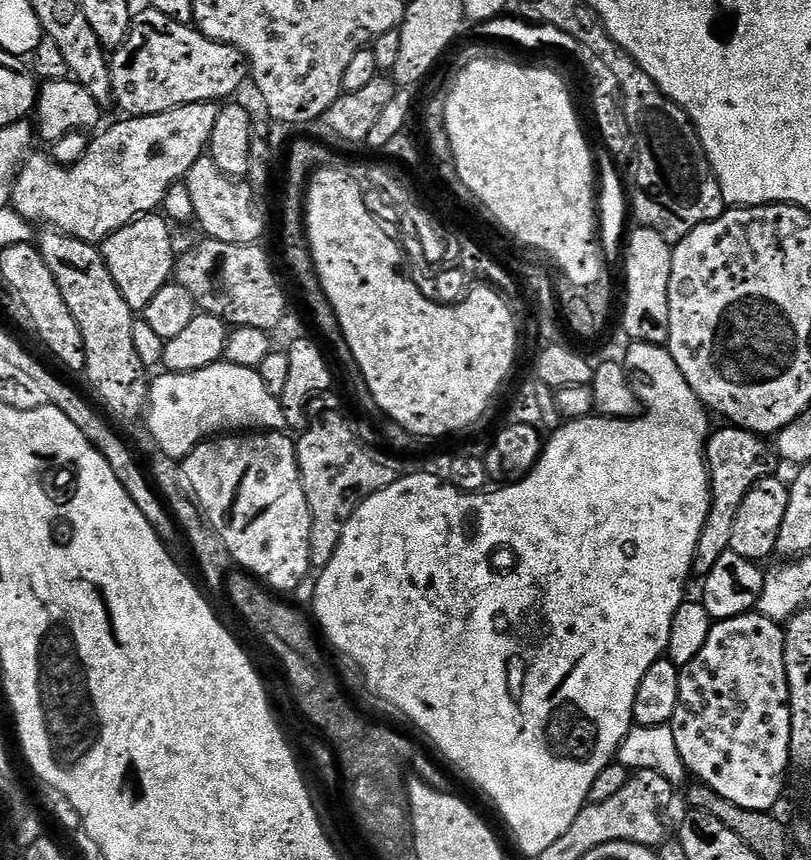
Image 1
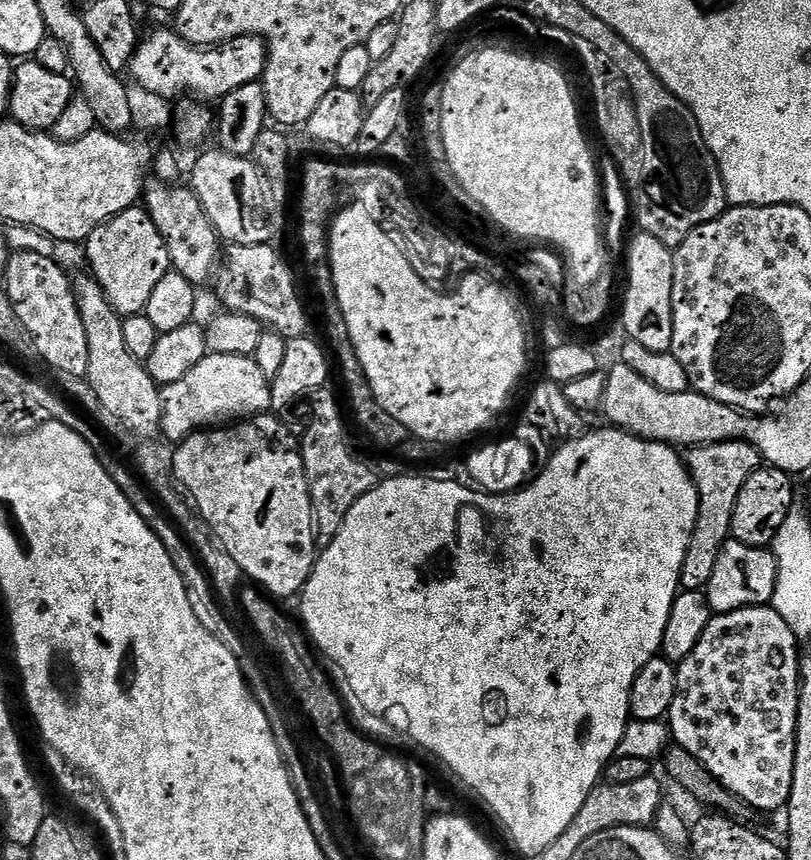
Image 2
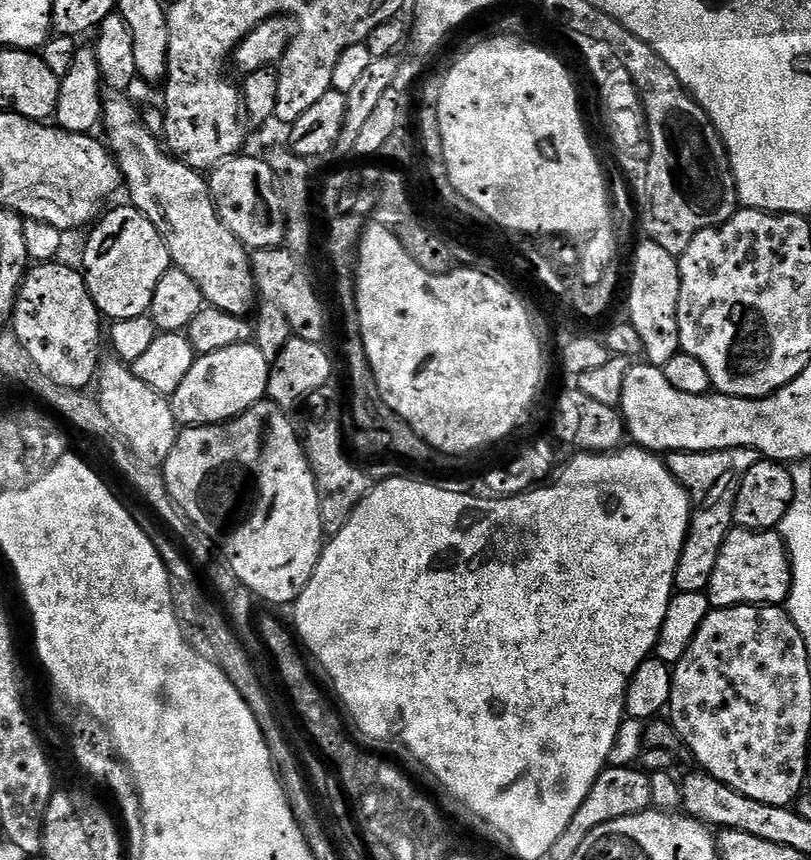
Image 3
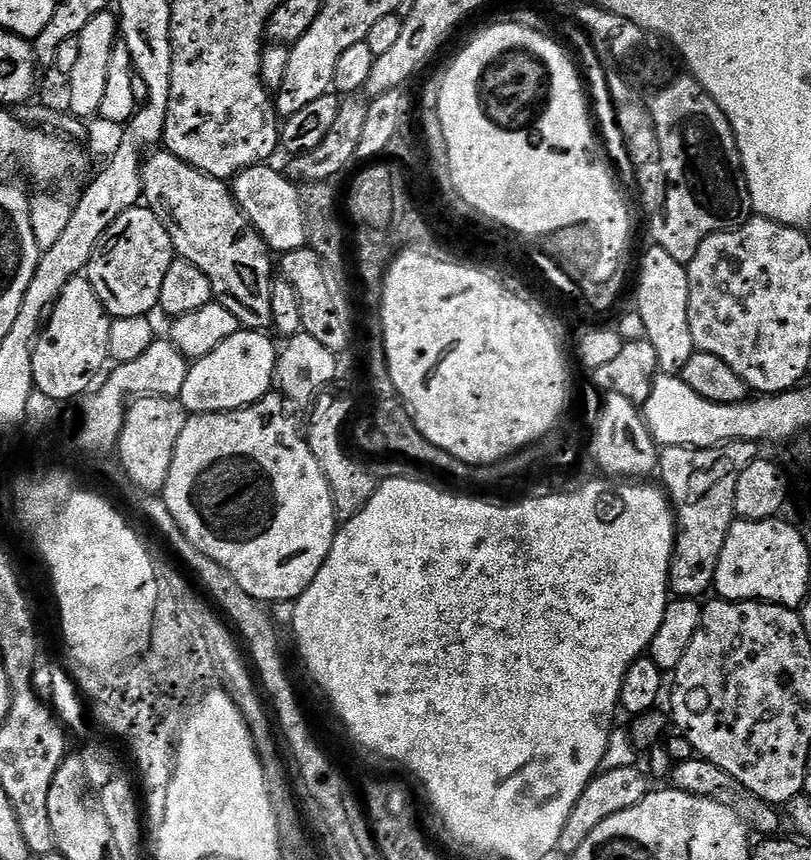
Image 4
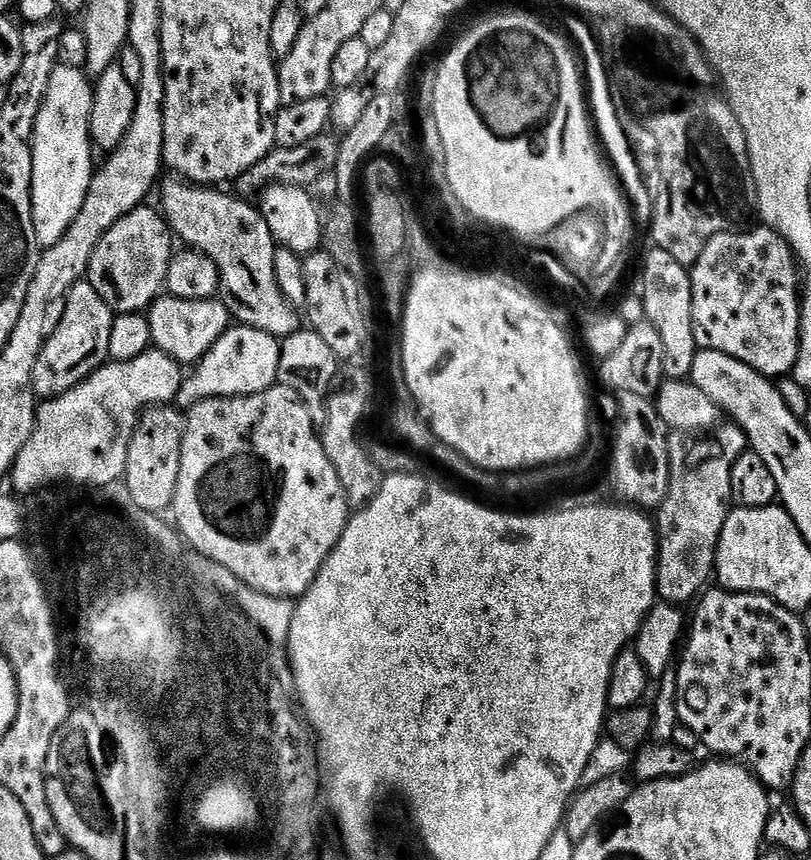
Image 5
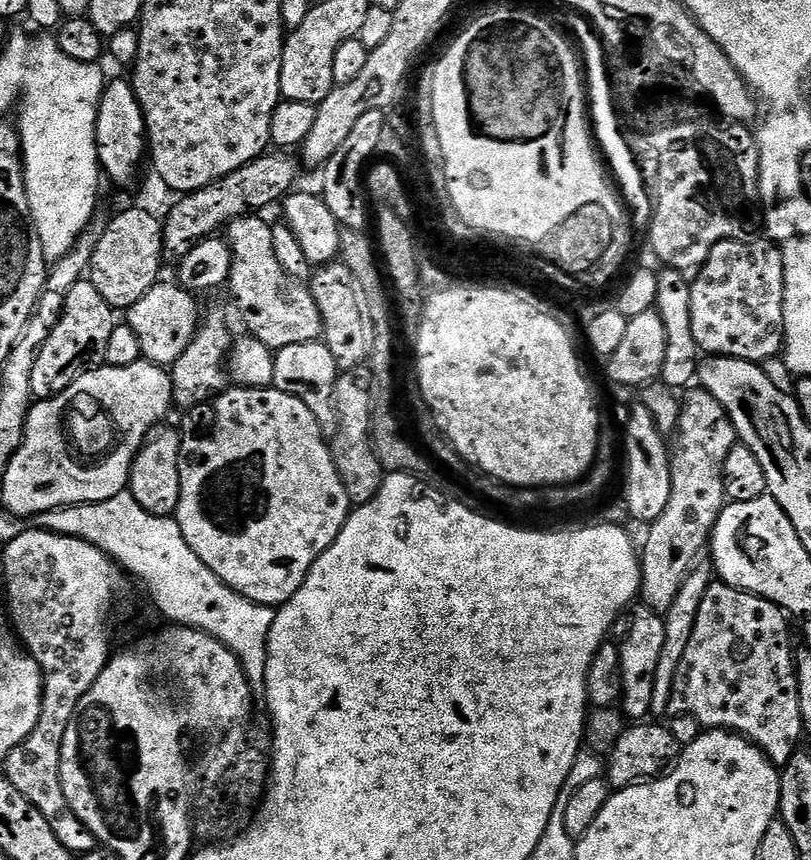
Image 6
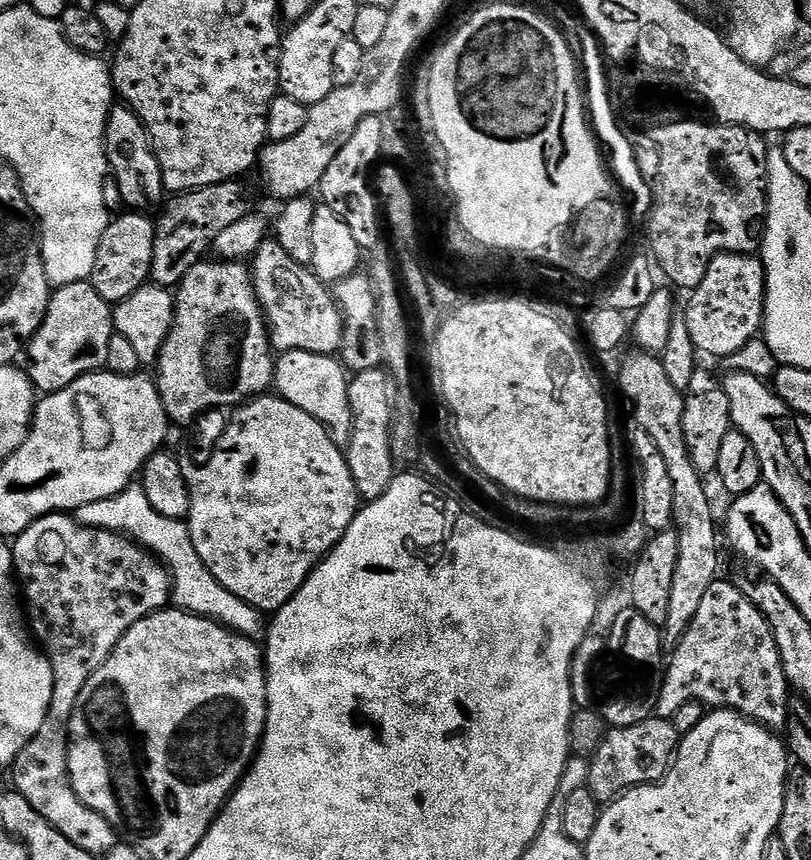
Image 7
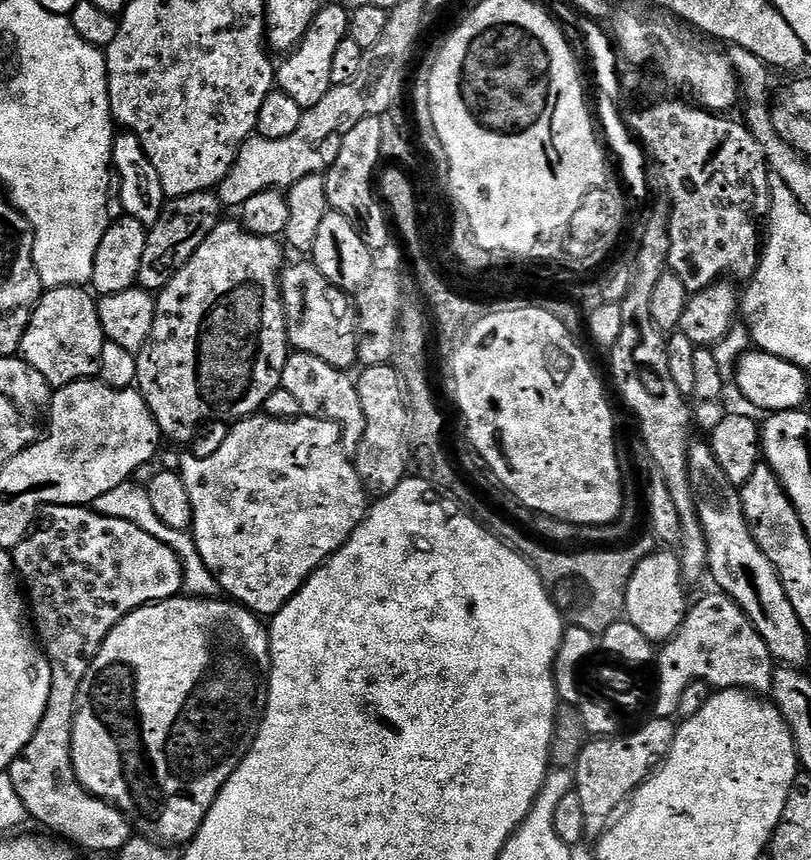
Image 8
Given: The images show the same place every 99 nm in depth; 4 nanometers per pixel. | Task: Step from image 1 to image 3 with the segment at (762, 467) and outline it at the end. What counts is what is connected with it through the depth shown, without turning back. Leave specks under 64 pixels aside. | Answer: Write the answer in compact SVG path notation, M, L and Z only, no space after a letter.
M731 448L717 452L670 452L666 463L672 477L688 491L692 505L692 517L688 519L688 536L684 539L682 554L676 567L676 592L707 592L710 586L710 574L718 566L718 554L734 525L734 502L738 486L750 470L761 460L760 453L752 448Z

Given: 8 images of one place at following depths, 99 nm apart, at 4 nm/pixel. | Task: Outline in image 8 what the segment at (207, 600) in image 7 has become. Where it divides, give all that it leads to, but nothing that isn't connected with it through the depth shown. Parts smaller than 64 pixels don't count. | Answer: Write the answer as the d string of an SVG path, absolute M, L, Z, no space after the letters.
M129 482L122 486L114 486L114 490L102 494L102 498L96 500L94 507L96 511L112 518L122 518L128 522L134 522L136 526L142 526L142 530L146 530L148 534L154 534L156 538L166 542L178 554L178 558L182 562L184 587L191 595L215 597L221 591L220 583L216 581L214 574L206 566L206 562L202 562L202 554L198 554L198 546L192 539L191 531L183 532L166 526L166 522L162 522L162 518L158 518L158 514L154 514L154 505L150 502L150 494L143 483Z

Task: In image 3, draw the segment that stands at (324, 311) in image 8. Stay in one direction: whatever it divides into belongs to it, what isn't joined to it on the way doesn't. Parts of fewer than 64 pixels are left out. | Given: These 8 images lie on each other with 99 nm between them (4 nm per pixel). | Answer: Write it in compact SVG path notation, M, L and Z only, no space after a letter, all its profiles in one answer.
M112 94L109 97L104 100L102 136L109 152L115 156L117 166L120 167L126 192L128 188L128 196L132 199L129 200L131 207L146 214L146 218L150 218L150 222L154 222L154 226L164 233L164 241L168 244L173 265L190 274L194 282L198 282L205 301L211 307L222 310L226 314L247 317L258 304L252 258L249 249L245 248L243 242L222 222L216 203L212 201L212 196L208 192L207 179L197 169L186 166L181 160L169 154L165 145L157 137L149 134L146 130L144 112L136 109L127 100L129 98L127 95Z

